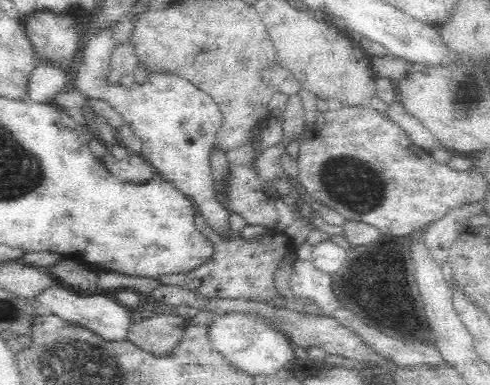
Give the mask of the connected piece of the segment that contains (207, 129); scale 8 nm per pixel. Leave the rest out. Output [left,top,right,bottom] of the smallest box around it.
[71,33,243,243]

